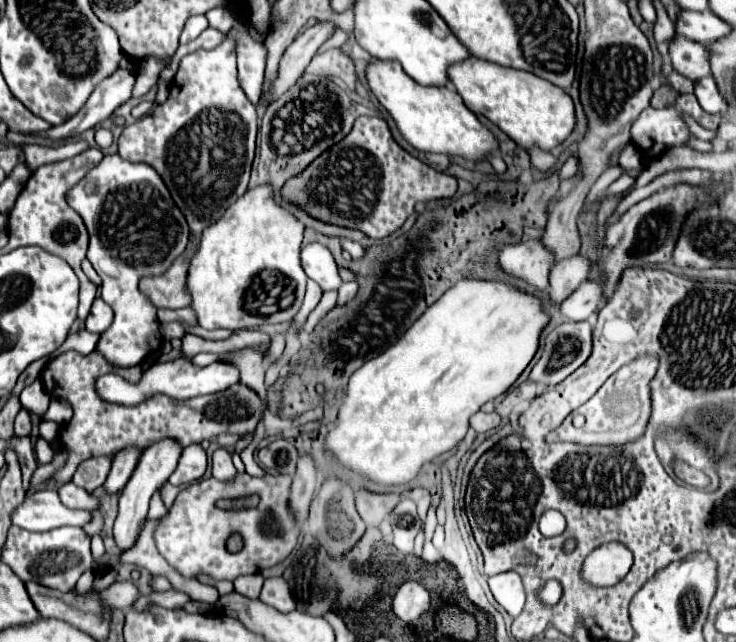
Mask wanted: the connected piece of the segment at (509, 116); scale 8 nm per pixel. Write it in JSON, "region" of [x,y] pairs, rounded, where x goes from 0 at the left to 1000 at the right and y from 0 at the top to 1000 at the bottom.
{"region":[[[639,89],[611,104],[611,126],[641,176],[652,176],[666,185],[709,232],[731,229],[736,235],[747,235],[766,223],[783,198],[783,170],[777,151],[726,114],[688,107],[682,101]]]}

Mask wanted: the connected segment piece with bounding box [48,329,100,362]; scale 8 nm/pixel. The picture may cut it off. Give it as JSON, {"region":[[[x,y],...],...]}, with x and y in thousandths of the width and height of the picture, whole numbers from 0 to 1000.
{"region":[[[111,512],[111,516],[106,516],[106,519],[95,519],[95,525],[87,531],[87,537],[68,553],[65,564],[71,562],[73,556],[77,556],[79,550],[92,547],[92,544],[101,544],[101,547],[106,547],[106,550],[111,550],[111,553],[122,553],[122,550],[128,547],[130,534],[133,534],[133,525],[136,525],[136,522],[120,519],[117,512]]]}

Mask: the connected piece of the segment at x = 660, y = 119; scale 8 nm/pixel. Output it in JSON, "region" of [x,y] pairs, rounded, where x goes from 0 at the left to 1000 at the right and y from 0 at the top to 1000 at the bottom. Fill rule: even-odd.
{"region":[[[927,145],[927,148],[921,148],[921,154],[910,167],[902,167],[902,170],[880,167],[875,176],[870,176],[870,182],[859,195],[859,223],[870,232],[870,238],[875,245],[891,245],[913,229],[932,226],[943,210],[938,207],[938,201],[929,188],[929,179],[938,179],[954,198],[976,198],[976,192],[978,192],[976,179],[965,179],[965,176],[954,173],[943,145]]]}

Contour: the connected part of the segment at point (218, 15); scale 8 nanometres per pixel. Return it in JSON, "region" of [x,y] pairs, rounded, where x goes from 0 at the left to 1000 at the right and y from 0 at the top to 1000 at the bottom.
{"region":[[[293,11],[293,14],[285,14],[280,20],[283,26],[283,36],[285,42],[296,45],[299,51],[310,51],[315,45],[315,36],[318,36],[318,26],[304,14],[304,11]]]}

